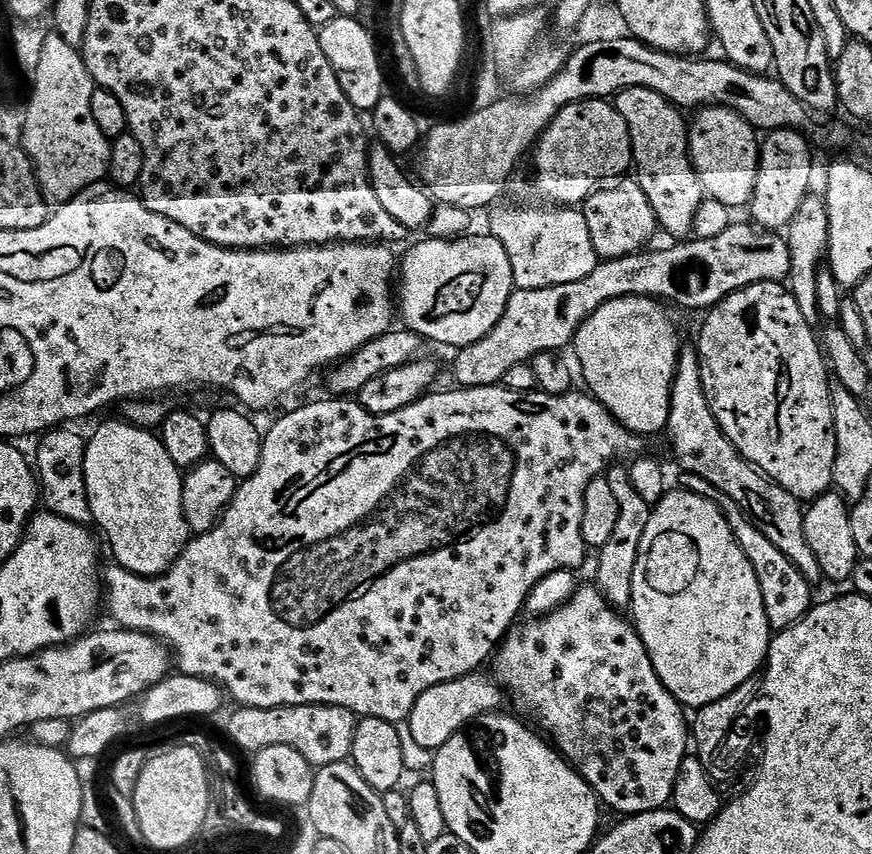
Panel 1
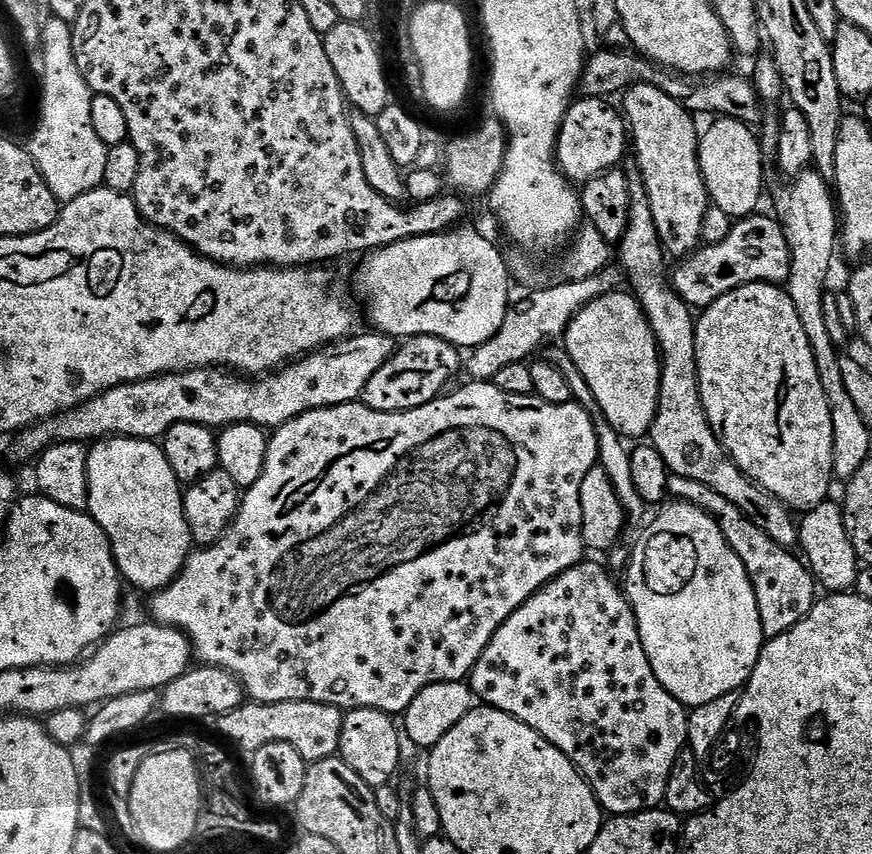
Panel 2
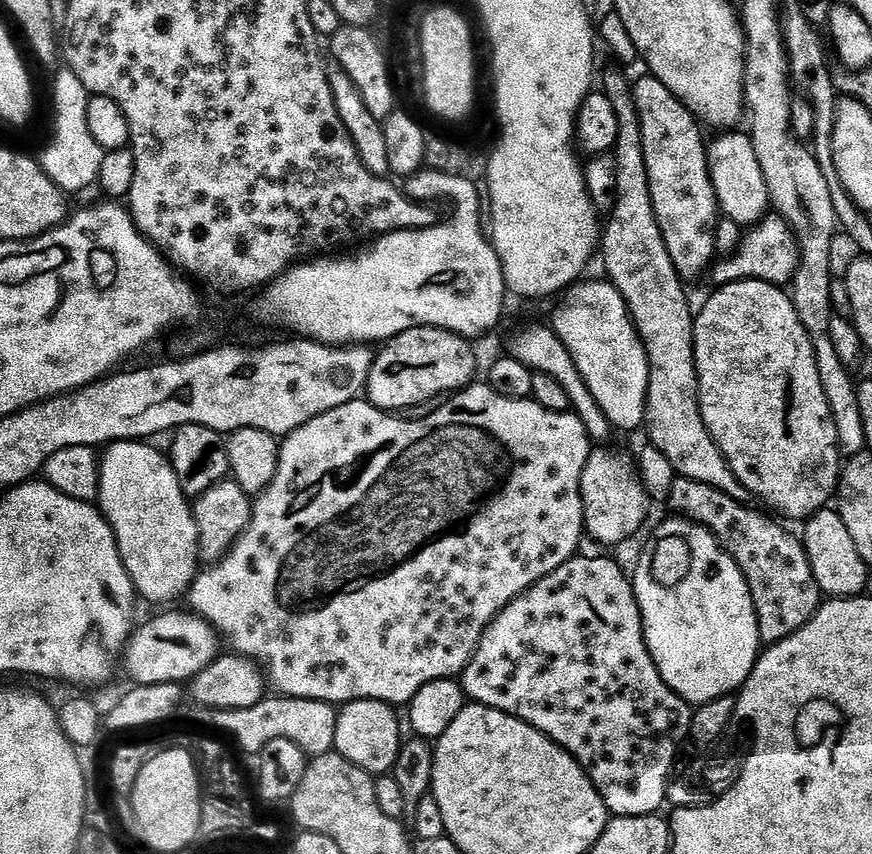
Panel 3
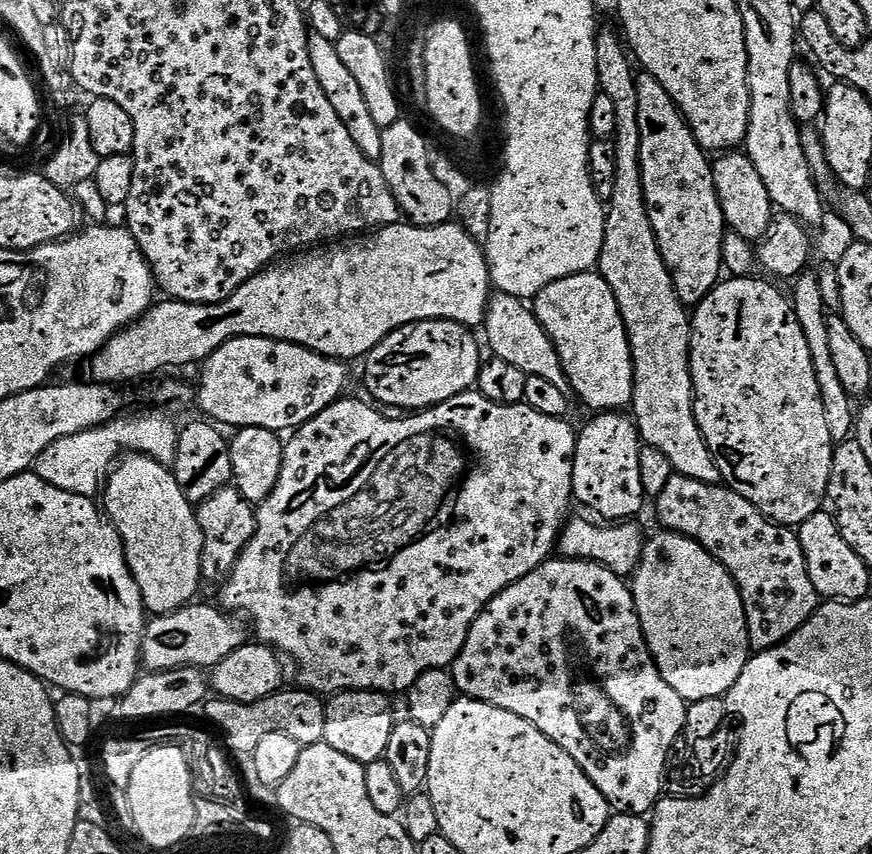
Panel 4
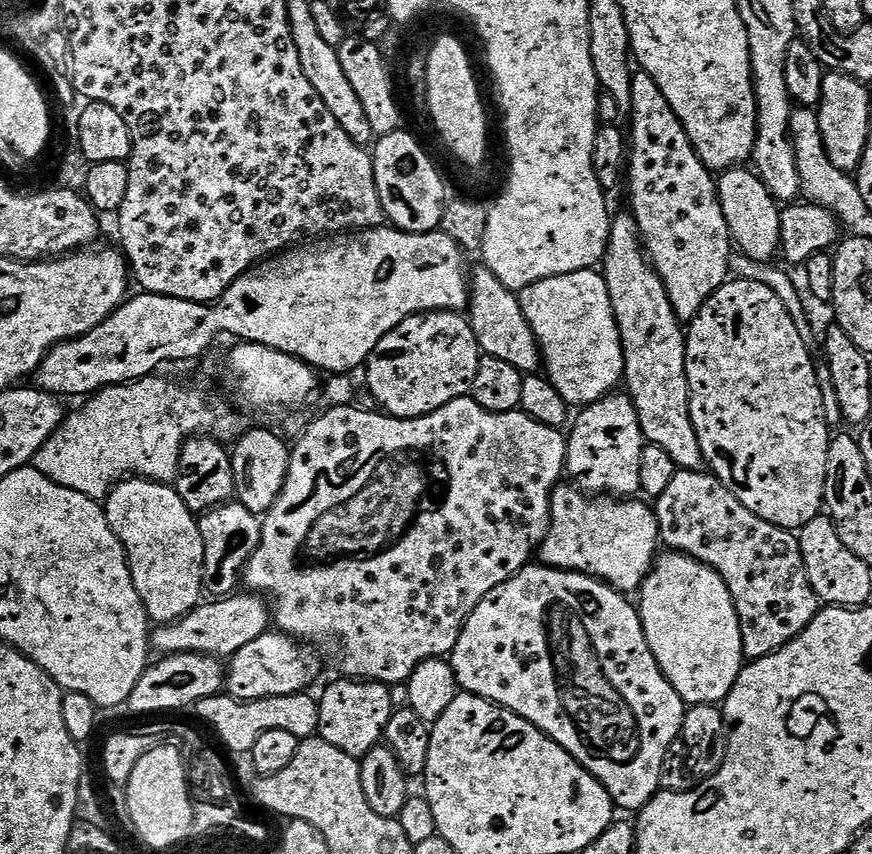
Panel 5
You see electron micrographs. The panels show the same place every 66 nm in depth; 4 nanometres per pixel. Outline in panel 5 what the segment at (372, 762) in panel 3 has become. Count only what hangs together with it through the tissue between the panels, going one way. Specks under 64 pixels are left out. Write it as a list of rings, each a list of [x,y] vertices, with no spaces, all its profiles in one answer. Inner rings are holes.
[[[339,678],[324,693],[319,693],[320,731],[319,739],[338,746],[346,754],[357,758],[368,756],[384,739],[384,728],[394,711],[393,689],[387,684],[373,680],[350,680]]]

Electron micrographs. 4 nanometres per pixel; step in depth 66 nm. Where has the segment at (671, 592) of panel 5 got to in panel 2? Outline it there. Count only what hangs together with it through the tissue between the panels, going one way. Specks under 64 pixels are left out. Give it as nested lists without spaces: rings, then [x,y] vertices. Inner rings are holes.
[[[668,502],[657,512],[660,513],[653,518],[652,525],[645,530],[644,537],[636,544],[637,550],[644,553],[633,551],[627,562],[628,588],[626,584],[626,595],[628,601],[632,603],[632,609],[636,615],[636,625],[640,631],[642,646],[646,650],[646,658],[650,658],[650,666],[654,670],[658,682],[662,682],[665,690],[679,704],[683,704],[685,709],[691,710],[698,706],[706,706],[706,702],[714,702],[714,698],[722,698],[722,694],[740,692],[752,676],[760,652],[764,649],[766,637],[762,630],[762,618],[758,614],[758,598],[754,598],[754,586],[746,574],[746,566],[742,566],[742,558],[738,558],[738,554],[734,554],[730,542],[726,542],[715,518],[705,512],[703,508],[699,508],[697,504],[687,502]]]

